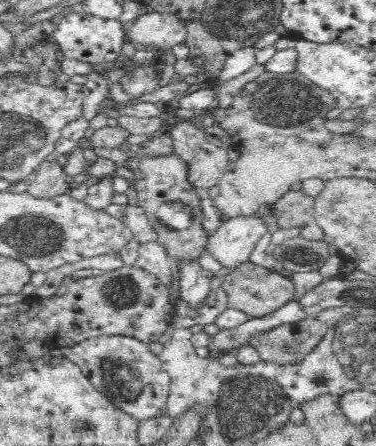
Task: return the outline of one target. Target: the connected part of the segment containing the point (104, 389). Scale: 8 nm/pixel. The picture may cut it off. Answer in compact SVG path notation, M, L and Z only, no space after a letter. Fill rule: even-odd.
M103 335L72 347L47 349L45 356L65 357L80 367L92 386L129 417L138 422L159 415L166 406L170 377L148 344L124 335Z

